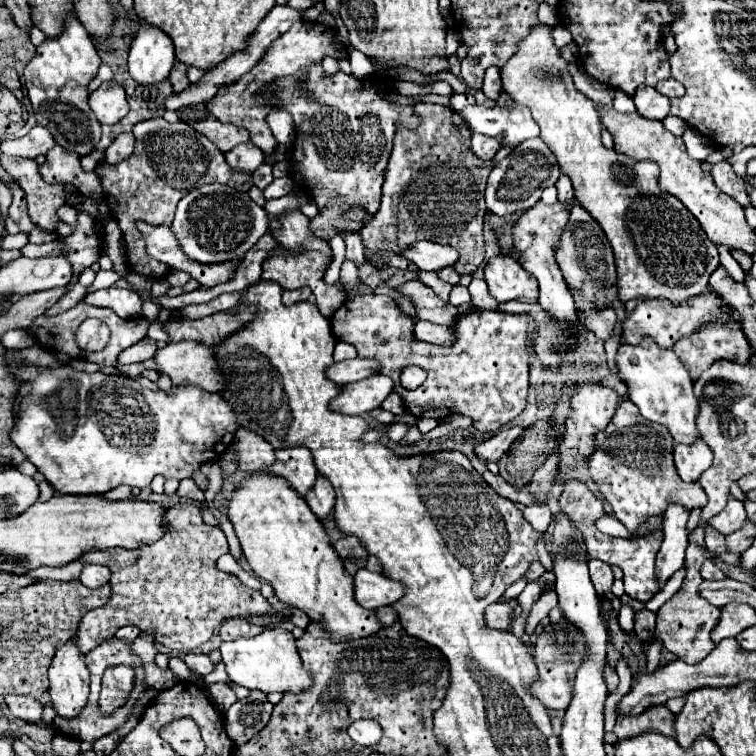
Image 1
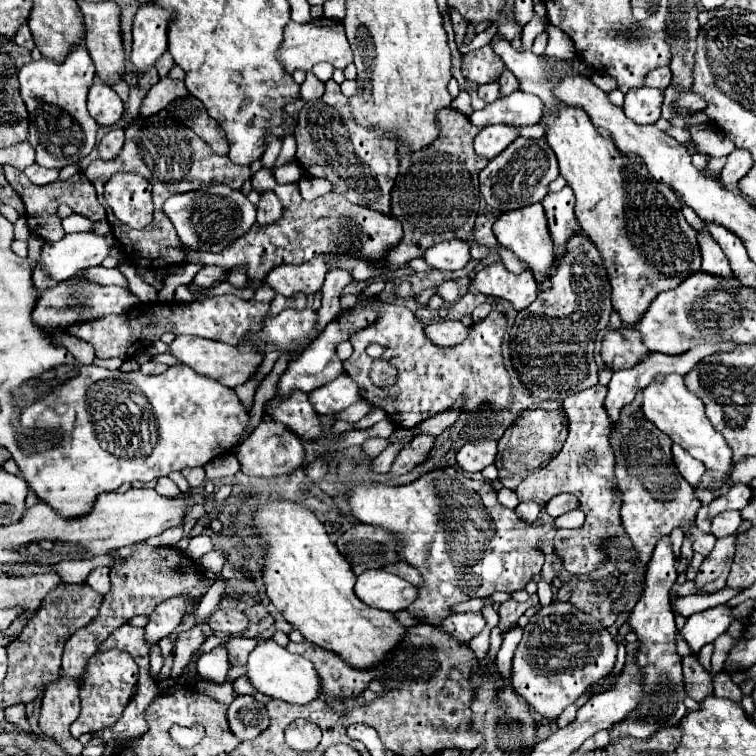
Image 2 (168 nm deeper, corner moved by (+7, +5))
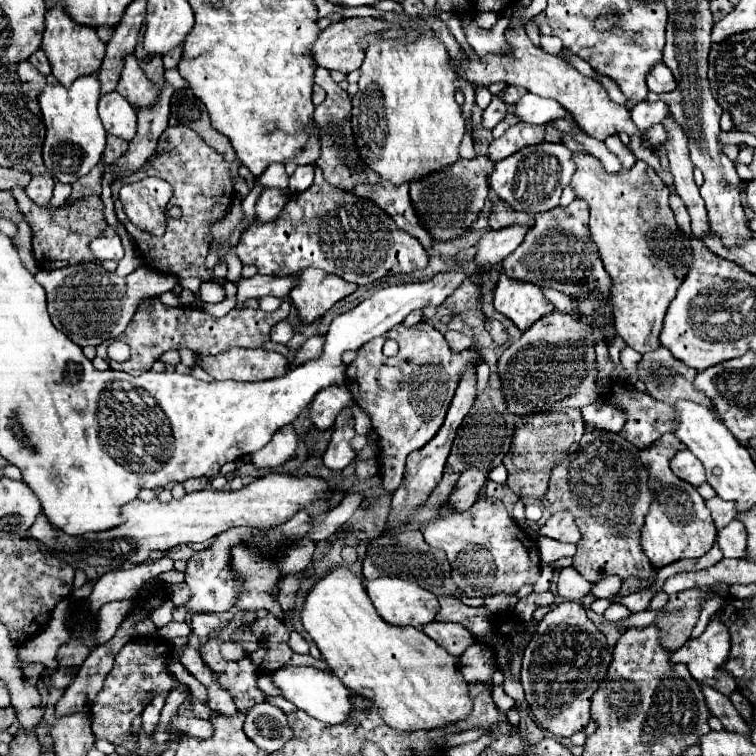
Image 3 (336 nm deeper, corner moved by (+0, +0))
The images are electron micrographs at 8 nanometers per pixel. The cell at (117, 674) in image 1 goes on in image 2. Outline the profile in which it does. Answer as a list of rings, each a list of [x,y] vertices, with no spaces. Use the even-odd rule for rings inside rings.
[[[106,650],[96,652],[88,662],[88,672],[80,684],[80,700],[82,700],[82,712],[72,724],[70,732],[74,738],[80,738],[86,732],[100,732],[102,728],[110,728],[118,716],[122,716],[122,710],[130,702],[130,692],[138,682],[138,664],[128,652],[122,650]]]

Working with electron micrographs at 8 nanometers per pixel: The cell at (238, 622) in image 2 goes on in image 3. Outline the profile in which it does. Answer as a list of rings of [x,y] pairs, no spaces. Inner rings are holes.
[[[197,615],[191,619],[191,631],[197,637],[209,637],[217,629],[221,629],[221,621],[217,615]]]

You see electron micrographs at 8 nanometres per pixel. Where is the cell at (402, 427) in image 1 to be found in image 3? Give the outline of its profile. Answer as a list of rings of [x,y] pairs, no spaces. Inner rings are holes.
[[[345,409],[337,417],[333,439],[323,455],[325,467],[329,467],[333,471],[341,471],[343,467],[347,467],[355,459],[355,449],[351,447],[351,439],[355,437],[355,429],[347,423],[349,417],[351,417],[351,409]]]

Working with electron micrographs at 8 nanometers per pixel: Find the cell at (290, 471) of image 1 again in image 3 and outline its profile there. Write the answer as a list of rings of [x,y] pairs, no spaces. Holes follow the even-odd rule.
[[[285,425],[273,435],[273,439],[263,449],[251,453],[251,463],[259,469],[281,467],[297,455],[297,447],[299,447],[299,437],[293,425]]]

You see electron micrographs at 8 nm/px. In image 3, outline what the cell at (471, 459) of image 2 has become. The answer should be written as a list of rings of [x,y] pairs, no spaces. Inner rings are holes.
[[[477,467],[465,469],[457,481],[457,489],[453,491],[453,497],[449,497],[449,503],[453,505],[453,509],[457,511],[469,509],[473,501],[477,501],[477,493],[485,485],[485,481],[487,481],[485,469],[477,469]]]

